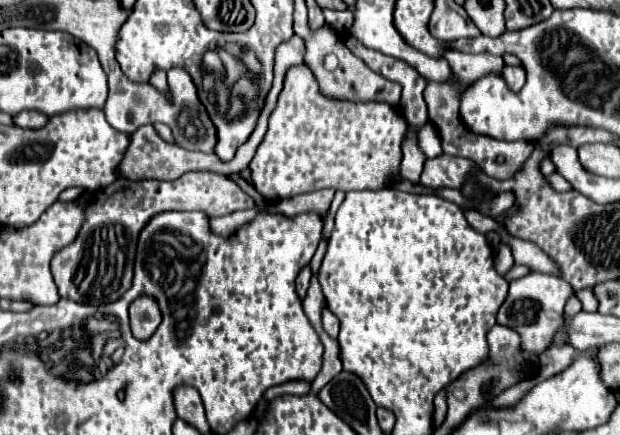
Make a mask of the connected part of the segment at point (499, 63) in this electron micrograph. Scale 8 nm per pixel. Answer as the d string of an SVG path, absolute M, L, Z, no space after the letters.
M446 51L444 59L450 63L456 79L464 85L476 81L482 73L500 73L504 67L504 61L494 55L462 55L458 51Z

